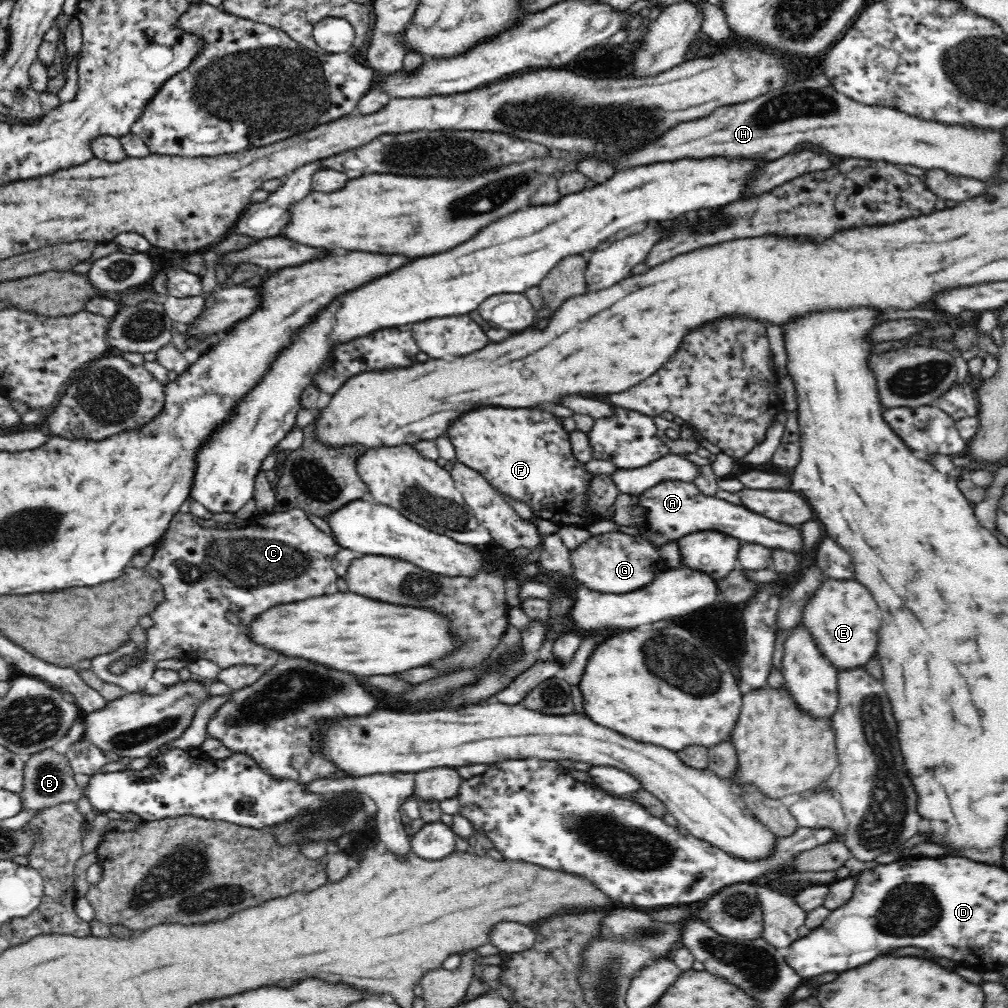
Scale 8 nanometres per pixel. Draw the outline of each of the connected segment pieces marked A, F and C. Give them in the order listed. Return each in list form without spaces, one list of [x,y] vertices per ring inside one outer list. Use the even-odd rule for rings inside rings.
[[[667,480],[637,495],[638,506],[643,508],[644,524],[635,526],[646,543],[656,551],[664,545],[677,542],[686,534],[712,531],[736,539],[742,544],[753,543],[770,549],[788,550],[802,556],[803,538],[799,527],[778,523],[756,514],[742,505],[735,505],[714,496],[706,496],[693,481]]]
[[[480,406],[478,410],[468,410],[466,414],[462,414],[462,418],[454,420],[452,426],[448,426],[446,436],[454,444],[457,462],[478,471],[494,488],[531,506],[534,518],[546,518],[559,527],[571,525],[586,528],[596,522],[593,514],[585,510],[583,502],[592,477],[584,470],[584,463],[574,458],[569,432],[556,422],[554,416],[540,416],[538,412],[524,408],[506,410],[502,406]]]
[[[298,508],[262,513],[245,526],[236,527],[234,530],[202,528],[192,521],[190,512],[174,514],[168,532],[160,540],[153,559],[144,568],[161,582],[165,595],[163,602],[158,603],[158,606],[149,612],[153,624],[145,628],[147,661],[138,668],[128,669],[123,675],[110,673],[112,662],[120,658],[128,659],[137,650],[137,643],[127,640],[118,650],[100,654],[92,659],[91,670],[104,682],[123,688],[126,694],[144,692],[148,680],[153,677],[153,672],[157,669],[158,662],[168,659],[184,662],[208,660],[214,662],[220,669],[252,665],[262,666],[268,670],[276,664],[278,654],[249,640],[247,630],[250,621],[256,618],[257,614],[265,613],[276,605],[337,594],[339,576],[335,573],[333,561],[340,550],[341,546],[334,541],[334,538],[309,522],[304,510]],[[228,612],[236,616],[238,620],[236,624],[226,618]]]

